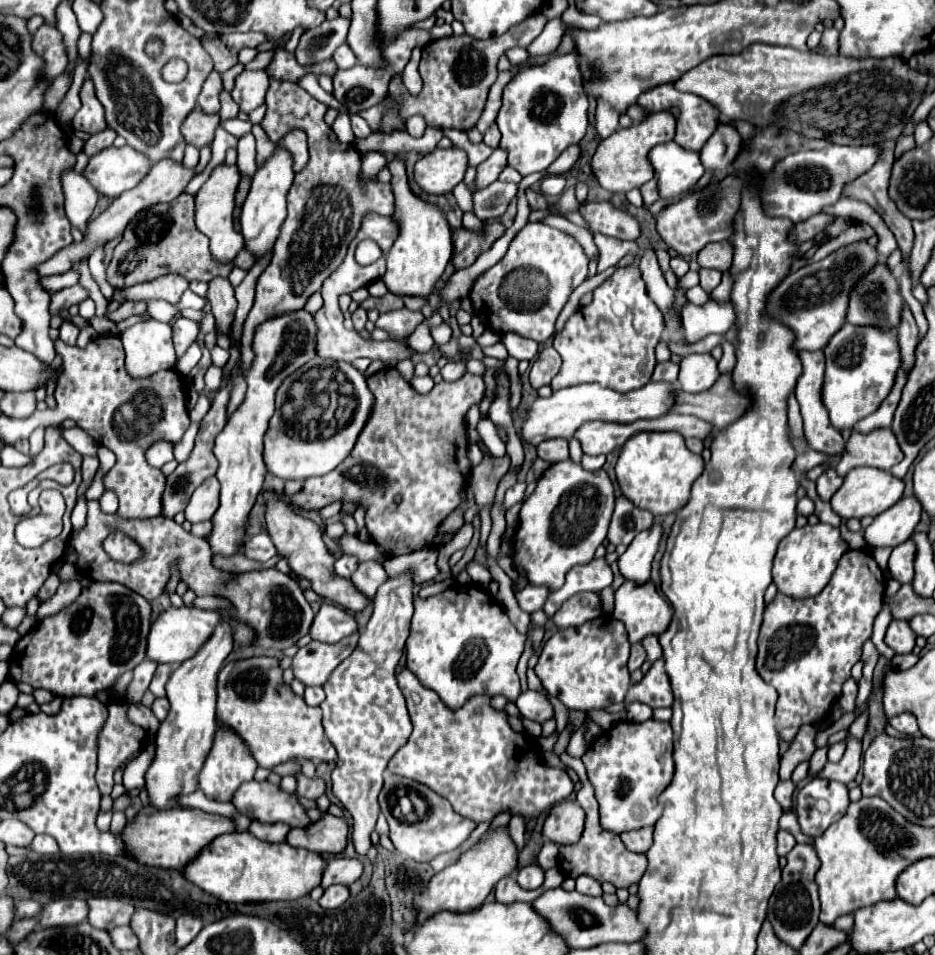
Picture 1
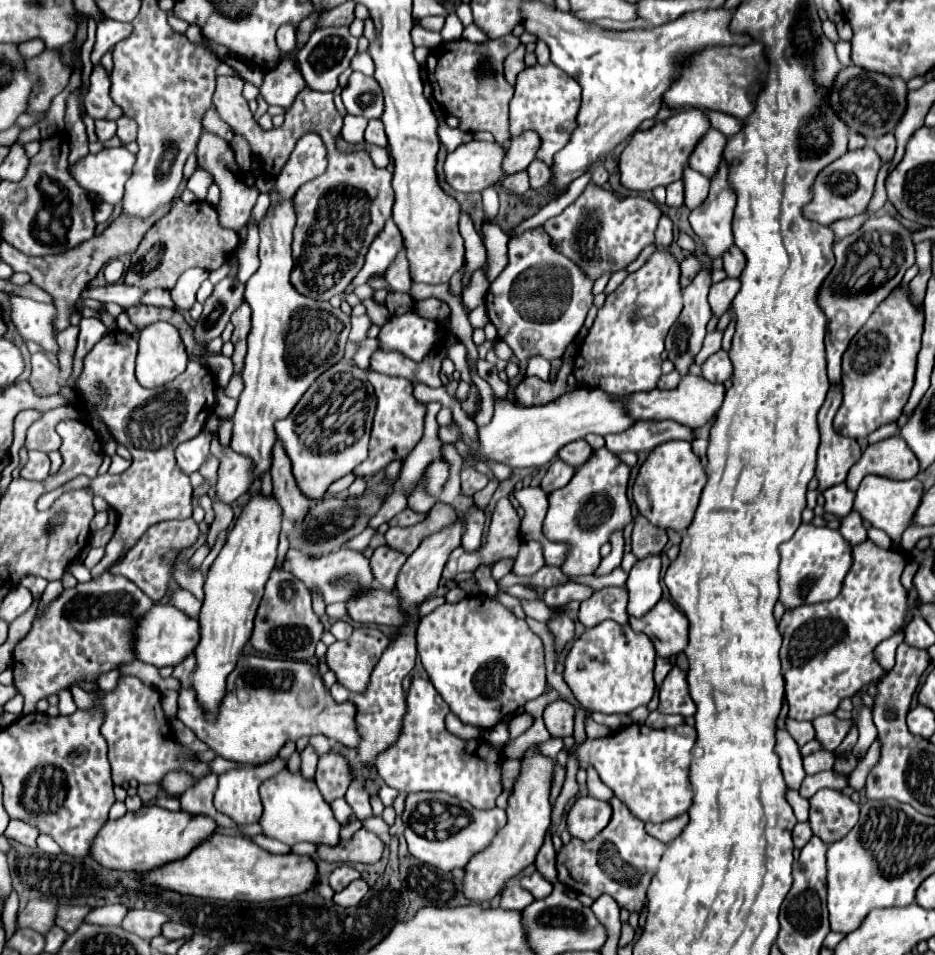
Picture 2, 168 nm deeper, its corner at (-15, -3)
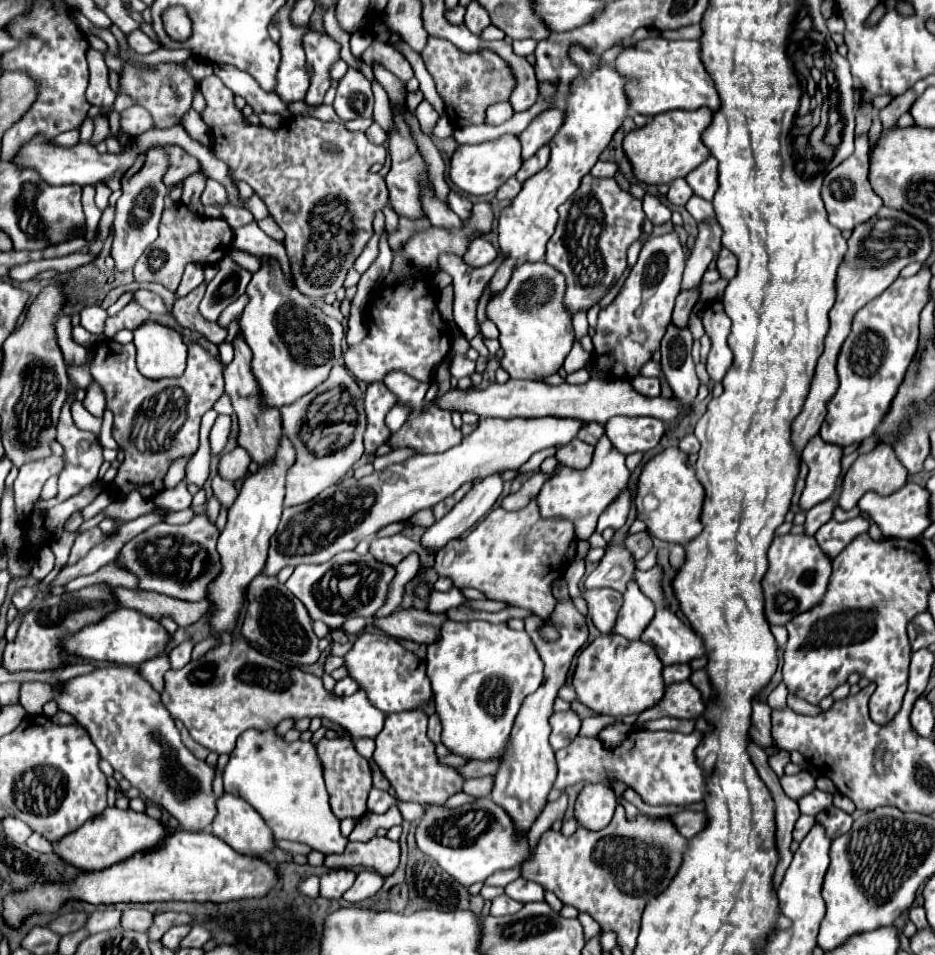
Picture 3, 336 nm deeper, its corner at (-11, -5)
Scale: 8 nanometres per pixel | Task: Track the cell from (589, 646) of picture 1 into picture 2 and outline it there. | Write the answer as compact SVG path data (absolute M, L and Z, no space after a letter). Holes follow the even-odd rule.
M604 621L574 641L566 657L564 681L586 709L600 713L632 713L636 707L648 705L654 697L654 659L656 649L648 635L632 631L630 625Z

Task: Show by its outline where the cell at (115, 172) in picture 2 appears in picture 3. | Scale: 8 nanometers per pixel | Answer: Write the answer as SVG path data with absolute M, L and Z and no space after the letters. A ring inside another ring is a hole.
M34 137L32 141L28 141L22 149L20 149L20 155L14 159L14 163L22 165L22 167L32 167L40 173L40 177L50 183L50 185L68 185L68 183L78 183L82 187L86 185L106 185L110 187L112 191L121 189L122 175L130 169L130 165L134 163L136 159L136 153L134 151L126 151L126 153L98 153L96 147L92 145L84 145L84 143L78 143L74 147L56 147L56 145L50 145L48 139L44 137Z

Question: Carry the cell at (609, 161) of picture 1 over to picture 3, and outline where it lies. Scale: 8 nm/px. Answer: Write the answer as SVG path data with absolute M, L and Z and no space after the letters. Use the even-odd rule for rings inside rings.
M700 107L696 111L666 111L654 115L648 125L630 131L624 137L622 147L632 165L634 177L648 185L672 183L678 177L686 177L708 157L708 147L704 147L702 131L708 127L708 123L712 123L712 115L714 113L708 107Z

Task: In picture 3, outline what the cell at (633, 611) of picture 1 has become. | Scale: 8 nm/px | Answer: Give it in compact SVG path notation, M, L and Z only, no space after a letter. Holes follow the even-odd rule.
M664 607L656 611L652 623L644 629L640 639L656 647L658 657L664 665L688 663L694 657L702 657L704 651L700 637Z

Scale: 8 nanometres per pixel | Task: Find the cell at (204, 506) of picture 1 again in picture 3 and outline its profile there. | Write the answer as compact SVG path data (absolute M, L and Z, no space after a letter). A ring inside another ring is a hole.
M242 447L232 449L230 453L222 453L220 455L220 463L218 463L218 475L226 481L240 481L248 475L248 467L250 467L252 459L248 457L248 453Z

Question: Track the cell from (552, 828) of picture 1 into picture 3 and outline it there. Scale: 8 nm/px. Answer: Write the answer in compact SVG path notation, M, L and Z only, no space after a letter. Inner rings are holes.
M584 785L576 799L574 817L580 827L588 827L588 831L604 829L616 809L616 795L606 785Z

